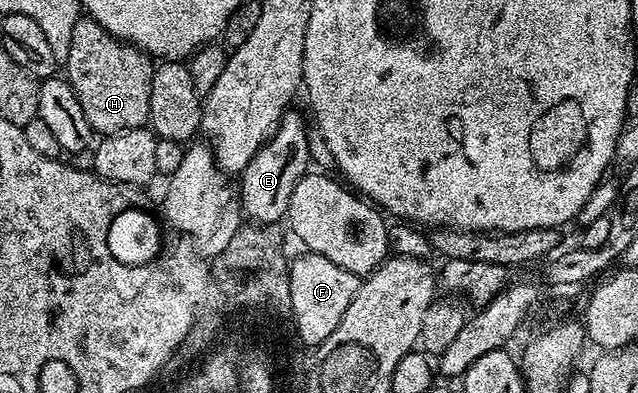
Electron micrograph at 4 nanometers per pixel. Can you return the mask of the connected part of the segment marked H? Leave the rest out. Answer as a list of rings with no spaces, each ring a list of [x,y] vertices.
[[[80,16],[79,22],[73,27],[73,43],[69,43],[65,68],[67,82],[73,87],[77,103],[81,103],[81,111],[85,111],[85,119],[89,119],[96,134],[128,133],[134,129],[144,128],[150,122],[149,95],[156,71],[152,58],[136,45],[128,45],[109,31],[105,31],[105,27],[101,27],[101,23],[97,23],[92,17]]]

